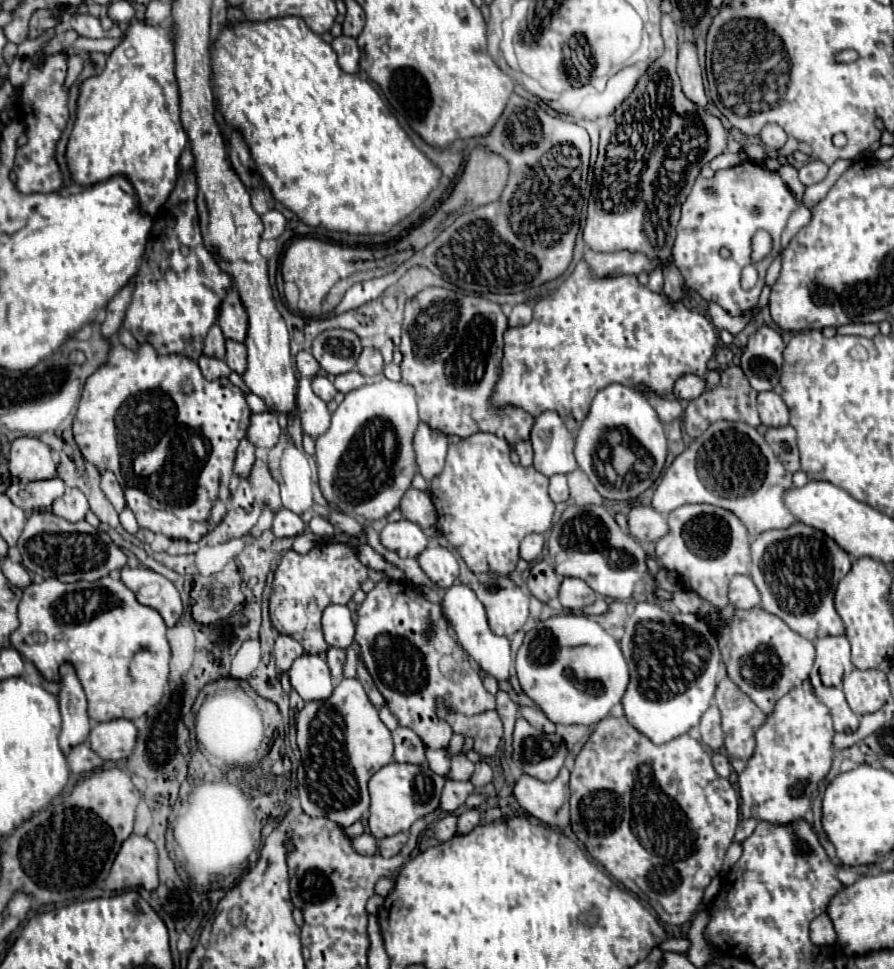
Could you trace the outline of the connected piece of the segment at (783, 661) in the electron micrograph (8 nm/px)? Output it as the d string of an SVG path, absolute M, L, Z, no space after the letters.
M762 607L734 611L730 623L718 631L722 663L728 677L744 691L766 715L774 711L776 701L792 687L808 679L814 665L814 643L792 631L780 617L766 613Z

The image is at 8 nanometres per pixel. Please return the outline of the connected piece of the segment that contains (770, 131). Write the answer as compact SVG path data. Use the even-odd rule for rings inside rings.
M766 125L760 133L760 139L762 143L768 147L768 149L774 149L774 151L780 151L788 139L788 135L784 133L782 127L778 125Z

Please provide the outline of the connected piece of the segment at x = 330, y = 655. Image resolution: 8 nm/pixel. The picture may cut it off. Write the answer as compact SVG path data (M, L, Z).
M330 647L326 653L326 661L328 661L328 667L332 671L332 677L340 677L344 671L344 663L346 663L346 651Z

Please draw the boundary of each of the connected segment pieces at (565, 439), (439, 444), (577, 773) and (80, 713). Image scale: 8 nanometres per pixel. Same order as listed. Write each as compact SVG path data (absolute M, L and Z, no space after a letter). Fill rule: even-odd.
M544 411L530 433L534 447L534 469L552 477L578 469L574 459L574 437L558 413Z
M420 423L414 437L414 451L418 459L418 469L426 481L432 481L444 469L448 449L448 437L428 425Z
M606 717L598 721L574 761L570 793L572 831L592 859L628 891L644 899L662 923L682 925L690 921L702 905L704 889L720 873L740 821L738 793L728 779L716 773L708 749L688 733L664 745L654 745L626 717Z
M62 665L60 669L60 713L62 713L62 731L60 731L60 747L64 753L70 753L74 745L86 741L90 731L90 719L86 713L86 695L84 689L72 669L72 665Z

